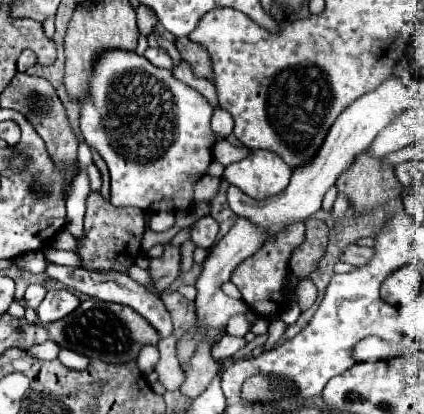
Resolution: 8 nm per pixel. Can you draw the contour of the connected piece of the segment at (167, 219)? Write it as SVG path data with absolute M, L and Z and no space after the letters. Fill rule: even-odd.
M158 212L158 214L152 214L150 216L150 228L154 232L164 232L168 228L174 226L174 214L168 214L168 212Z

